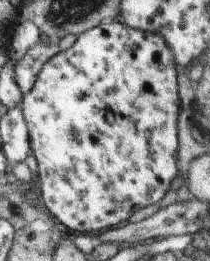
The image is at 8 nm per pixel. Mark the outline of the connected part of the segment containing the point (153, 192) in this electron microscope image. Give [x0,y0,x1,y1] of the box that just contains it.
[22,20,181,235]

